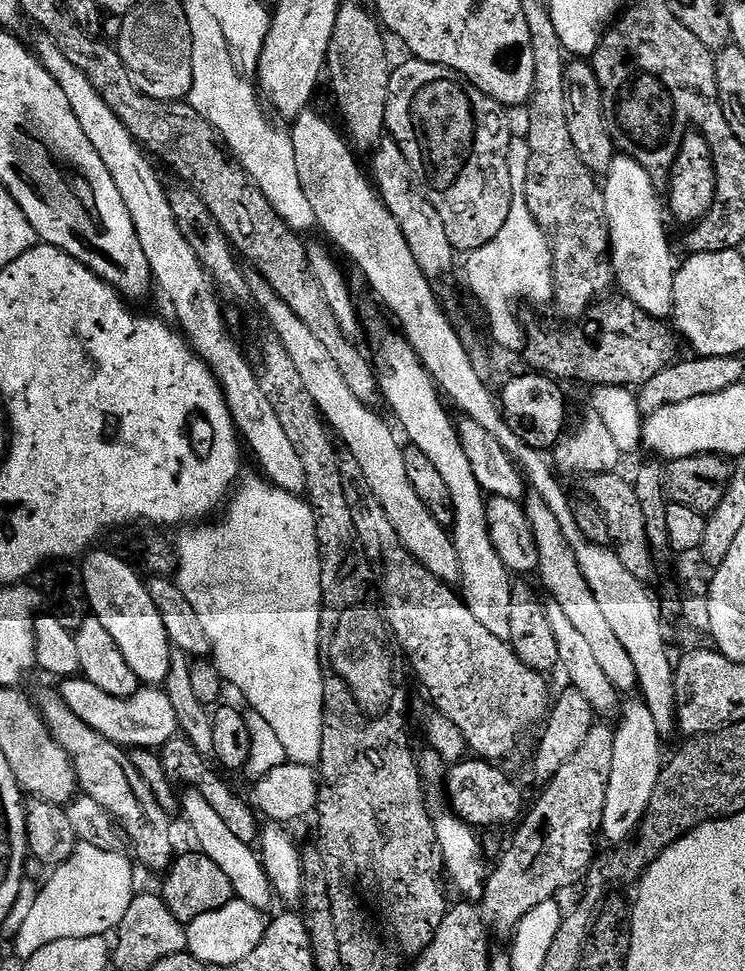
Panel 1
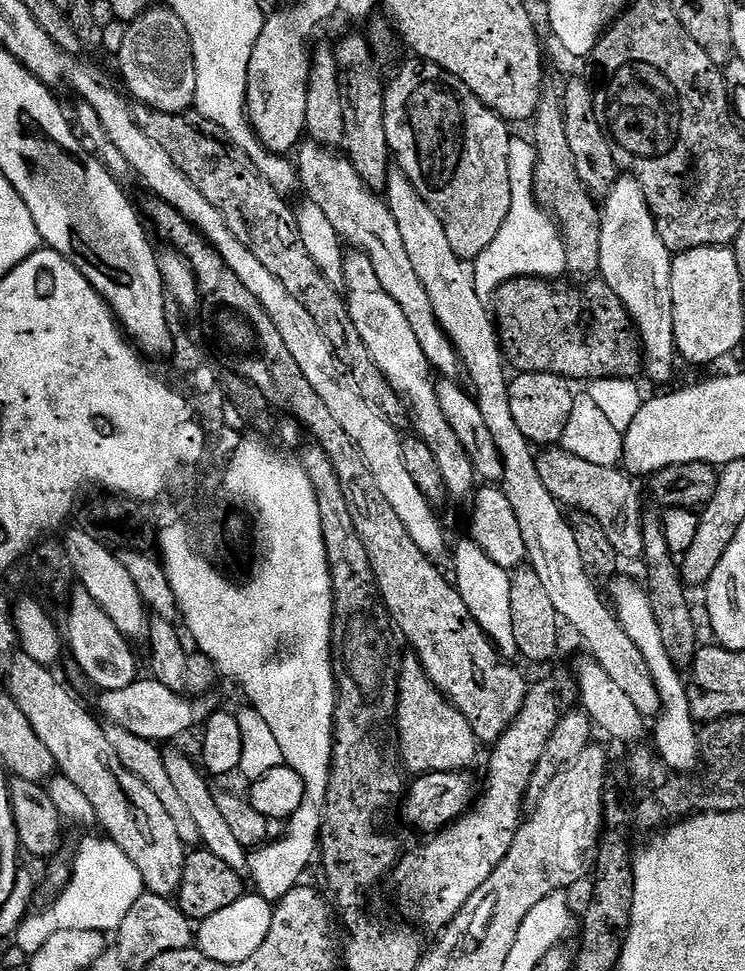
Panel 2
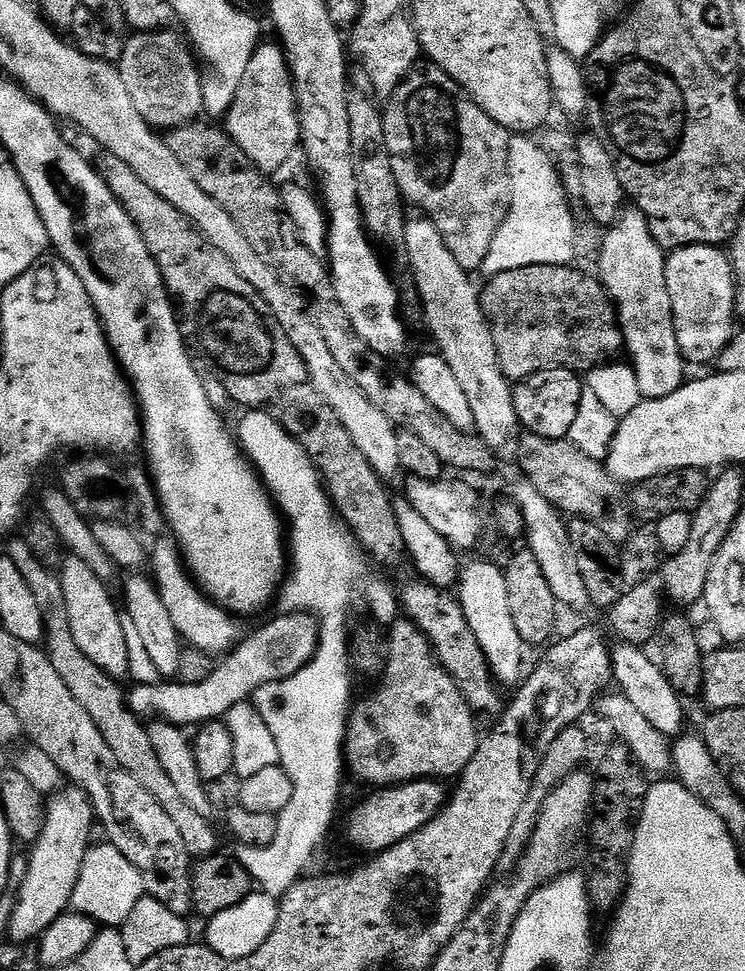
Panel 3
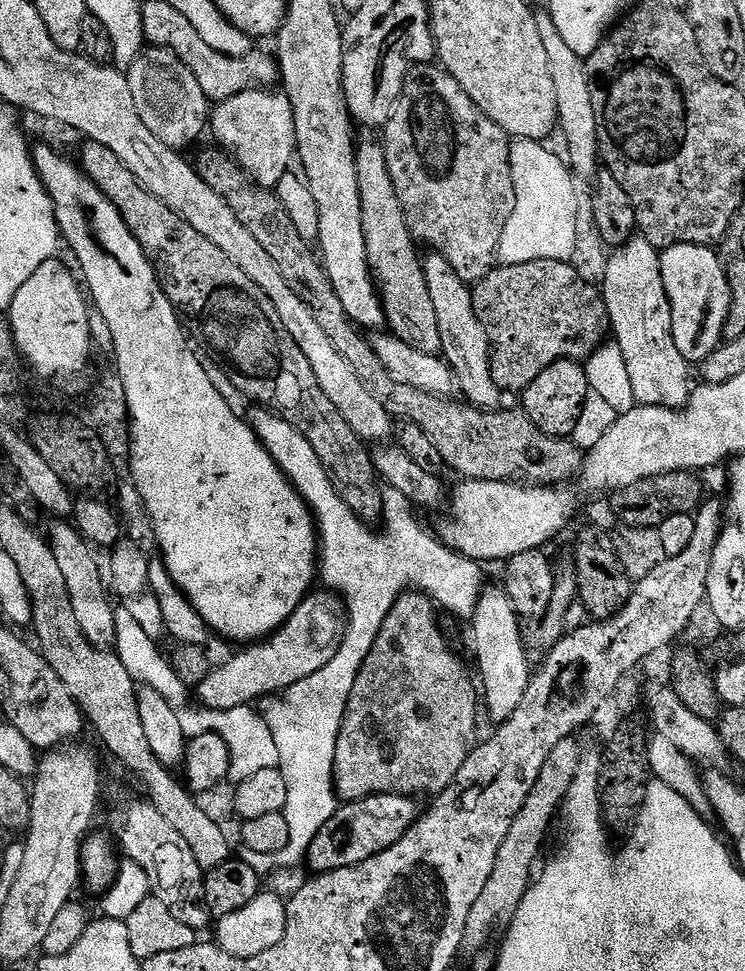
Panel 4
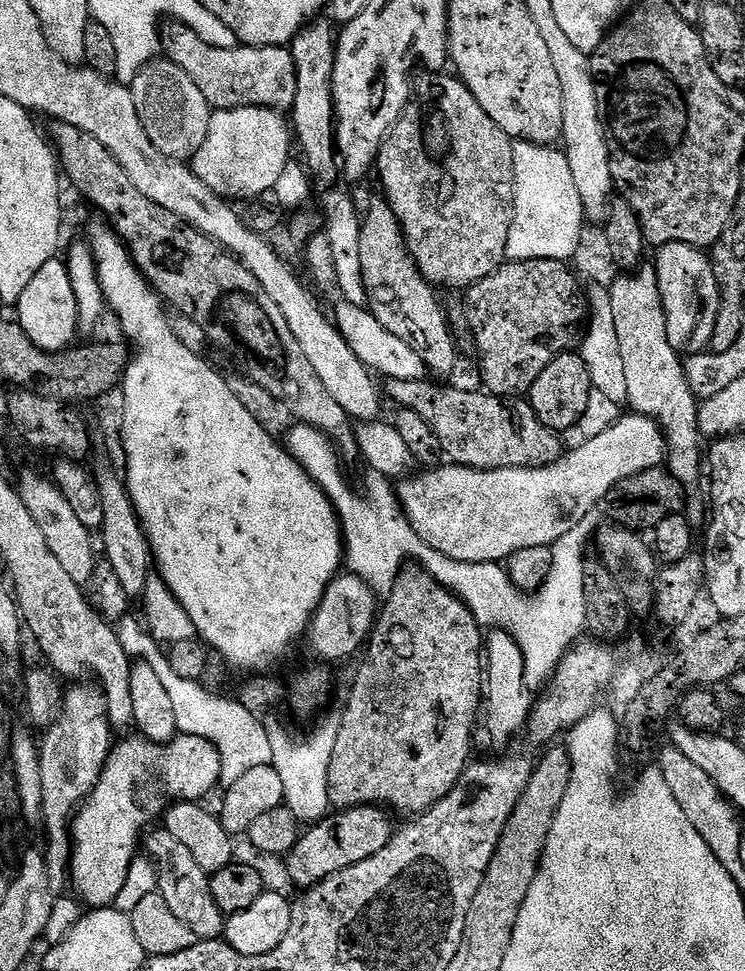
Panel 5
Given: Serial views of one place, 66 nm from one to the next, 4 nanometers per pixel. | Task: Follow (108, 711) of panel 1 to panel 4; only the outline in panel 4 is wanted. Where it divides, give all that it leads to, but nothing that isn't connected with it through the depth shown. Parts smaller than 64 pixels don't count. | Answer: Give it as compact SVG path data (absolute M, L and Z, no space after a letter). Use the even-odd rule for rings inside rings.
M331 590L309 593L279 631L237 651L240 653L234 658L221 667L215 667L206 681L197 685L199 703L203 707L220 710L245 707L265 696L282 692L295 682L304 681L324 669L337 654L347 632L343 612L344 604L337 593Z

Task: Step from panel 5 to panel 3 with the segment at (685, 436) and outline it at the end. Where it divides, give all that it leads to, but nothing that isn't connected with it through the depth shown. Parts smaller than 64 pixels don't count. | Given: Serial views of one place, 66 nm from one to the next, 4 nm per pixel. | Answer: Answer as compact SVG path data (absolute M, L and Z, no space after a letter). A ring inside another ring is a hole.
M638 211L621 212L620 219L603 233L598 279L612 297L613 304L616 305L616 315L620 317L620 328L624 332L626 356L638 378L640 395L646 400L666 398L686 383L686 375L684 376L686 361L678 346L670 290L666 290L665 259L665 249L660 248L658 242L654 242L646 218Z

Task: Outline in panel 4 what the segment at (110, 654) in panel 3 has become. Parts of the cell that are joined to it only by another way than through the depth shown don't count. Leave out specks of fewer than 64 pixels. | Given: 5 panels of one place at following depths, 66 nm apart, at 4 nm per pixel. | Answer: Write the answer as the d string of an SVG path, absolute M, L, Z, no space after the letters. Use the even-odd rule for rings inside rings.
M56 522L46 539L54 550L54 559L62 570L62 578L66 582L66 592L70 594L70 604L74 610L74 618L78 618L78 626L82 634L95 648L111 649L116 643L114 620L116 608L110 599L110 588L106 583L105 573L100 573L100 560L97 549L89 544L75 526L68 522Z

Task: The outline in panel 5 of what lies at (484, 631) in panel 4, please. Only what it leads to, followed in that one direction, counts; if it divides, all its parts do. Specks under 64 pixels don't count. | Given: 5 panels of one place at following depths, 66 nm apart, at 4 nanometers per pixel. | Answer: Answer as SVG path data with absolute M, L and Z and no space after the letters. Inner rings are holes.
M503 630L489 632L492 633L486 636L486 675L482 680L482 728L488 731L493 746L500 748L496 750L504 750L519 732L521 735L525 731L532 713L534 692L526 682L524 659L514 638Z

